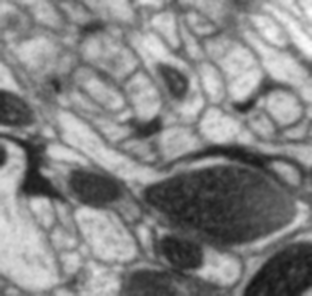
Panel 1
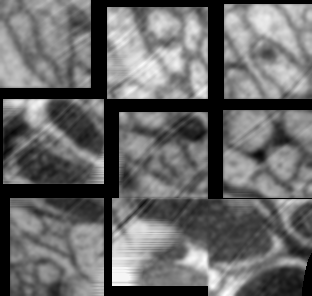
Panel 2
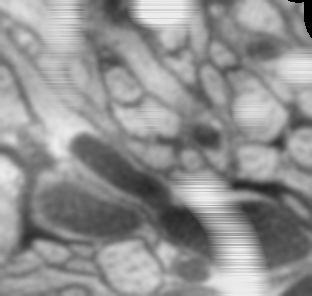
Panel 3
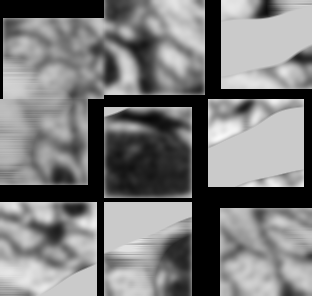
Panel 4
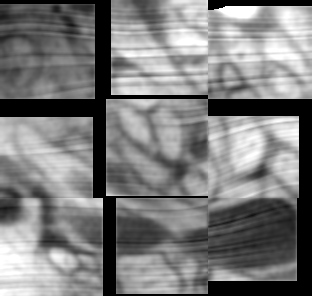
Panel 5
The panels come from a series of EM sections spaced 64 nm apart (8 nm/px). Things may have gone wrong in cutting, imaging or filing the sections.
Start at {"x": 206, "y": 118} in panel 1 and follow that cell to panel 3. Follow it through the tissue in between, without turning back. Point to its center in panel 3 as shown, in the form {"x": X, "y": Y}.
{"x": 257, "y": 164}

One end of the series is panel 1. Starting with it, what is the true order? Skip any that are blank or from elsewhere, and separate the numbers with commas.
1, 4, 5, 2, 3

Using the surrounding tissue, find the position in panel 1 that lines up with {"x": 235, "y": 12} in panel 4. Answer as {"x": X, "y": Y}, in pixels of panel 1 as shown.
{"x": 1, "y": 185}

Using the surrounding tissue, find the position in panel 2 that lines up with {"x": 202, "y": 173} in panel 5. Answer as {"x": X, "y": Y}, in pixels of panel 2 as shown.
{"x": 184, "y": 146}

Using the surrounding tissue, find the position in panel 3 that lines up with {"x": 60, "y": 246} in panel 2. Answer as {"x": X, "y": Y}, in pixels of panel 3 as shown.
{"x": 88, "y": 268}

